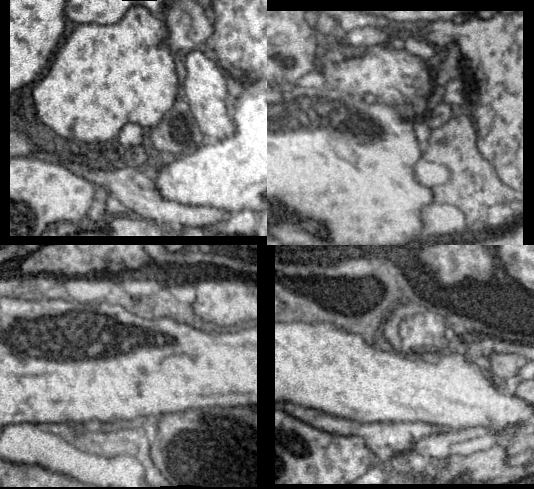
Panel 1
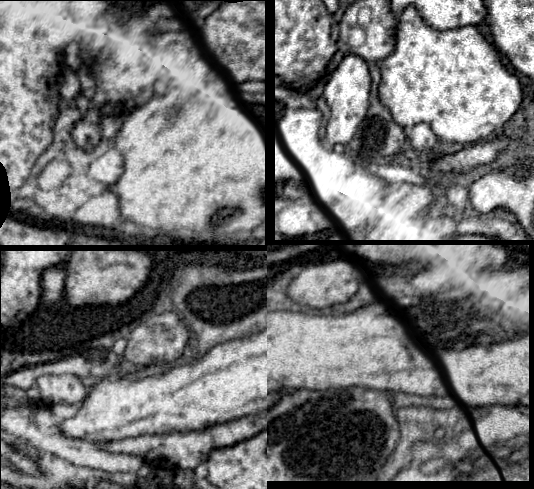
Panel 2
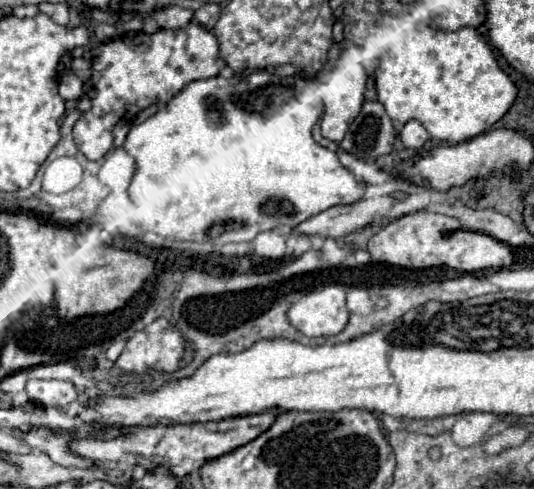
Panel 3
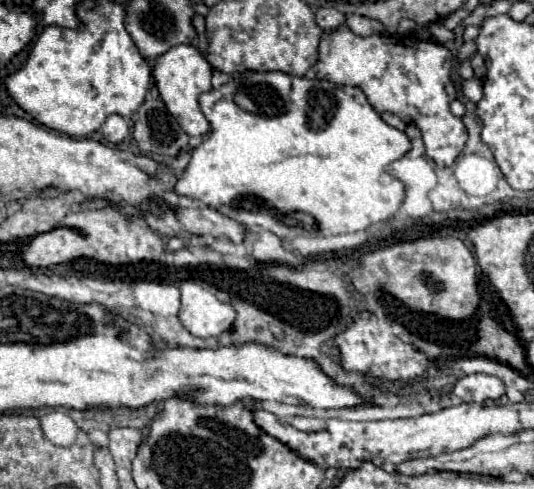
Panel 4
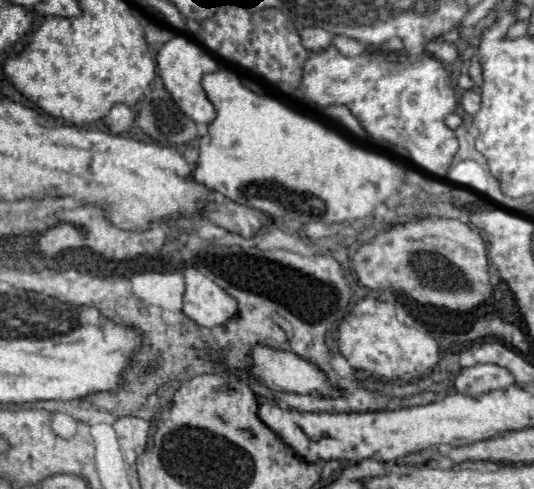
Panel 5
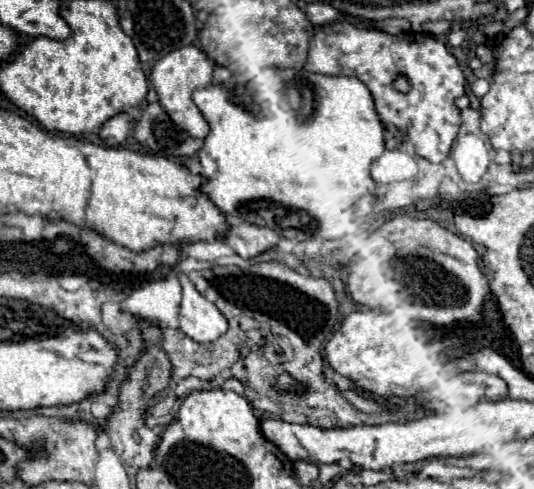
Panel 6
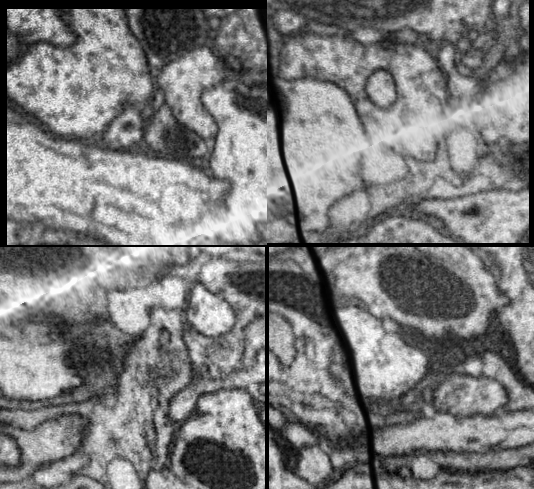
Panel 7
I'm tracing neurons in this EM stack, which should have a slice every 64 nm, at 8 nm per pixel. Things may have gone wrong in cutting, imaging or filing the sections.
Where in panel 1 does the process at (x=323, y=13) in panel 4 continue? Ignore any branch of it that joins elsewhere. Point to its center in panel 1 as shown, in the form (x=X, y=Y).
(x=326, y=25)

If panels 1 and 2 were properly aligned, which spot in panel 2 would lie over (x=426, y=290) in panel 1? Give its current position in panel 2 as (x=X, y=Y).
(x=138, y=302)

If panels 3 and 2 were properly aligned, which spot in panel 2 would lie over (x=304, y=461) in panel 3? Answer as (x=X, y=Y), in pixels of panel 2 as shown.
(x=310, y=439)

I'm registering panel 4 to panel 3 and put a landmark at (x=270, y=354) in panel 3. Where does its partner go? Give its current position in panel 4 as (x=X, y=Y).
(x=258, y=350)

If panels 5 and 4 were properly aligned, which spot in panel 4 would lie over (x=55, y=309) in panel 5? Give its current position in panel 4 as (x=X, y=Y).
(x=53, y=312)

